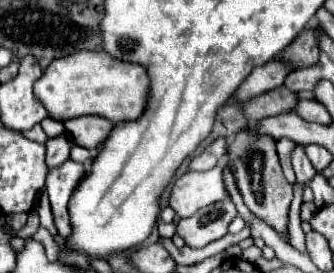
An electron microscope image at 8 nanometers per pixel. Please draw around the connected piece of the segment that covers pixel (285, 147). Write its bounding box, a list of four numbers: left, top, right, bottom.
[276,138,296,182]

